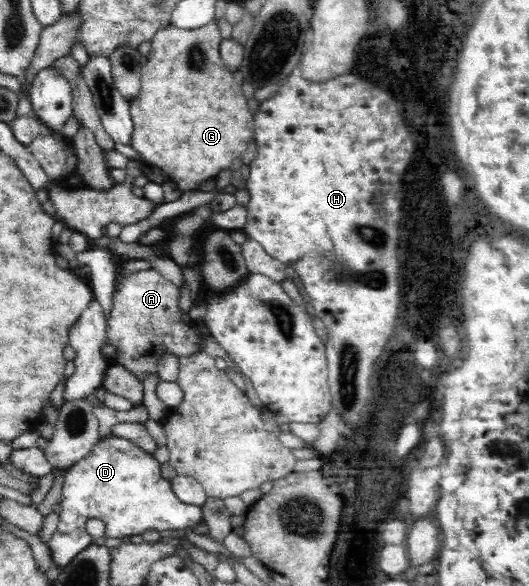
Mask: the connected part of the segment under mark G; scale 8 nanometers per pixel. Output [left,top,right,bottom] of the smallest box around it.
[129,20,255,191]

